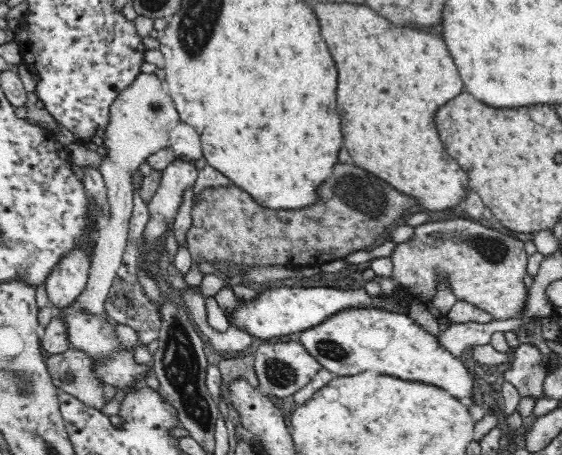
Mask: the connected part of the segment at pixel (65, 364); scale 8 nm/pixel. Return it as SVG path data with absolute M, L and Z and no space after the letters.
M69 348L47 356L45 365L53 384L86 406L102 412L109 403L103 390L104 384L95 376L87 353Z

